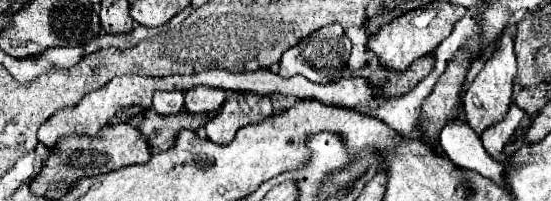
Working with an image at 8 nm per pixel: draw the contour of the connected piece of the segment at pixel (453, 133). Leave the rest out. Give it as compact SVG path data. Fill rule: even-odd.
M457 117L455 121L447 121L447 127L443 127L439 133L439 143L443 147L443 153L455 165L477 171L491 181L505 185L503 165L485 151L479 135L465 123L465 119Z

